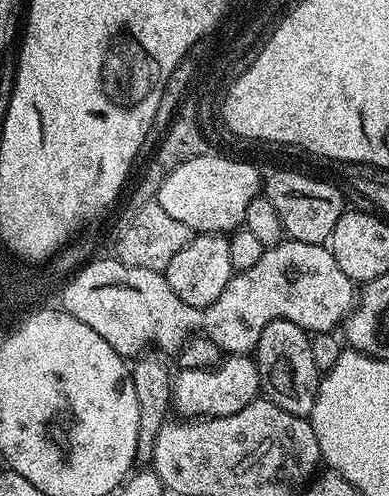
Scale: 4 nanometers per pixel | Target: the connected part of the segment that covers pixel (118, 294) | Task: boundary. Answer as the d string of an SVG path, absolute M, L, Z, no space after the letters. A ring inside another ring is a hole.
M291 239L281 240L280 244L265 248L262 259L254 263L254 267L233 272L230 283L226 283L226 291L214 299L205 309L190 307L190 303L182 303L178 295L170 287L170 283L158 269L146 267L130 267L126 263L115 259L98 261L92 259L67 279L59 290L60 301L64 312L68 313L78 323L86 323L118 355L125 359L135 359L149 347L164 355L175 355L180 352L189 339L203 334L218 343L221 354L248 355L253 352L266 327L271 321L289 321L298 323L310 335L318 333L332 333L352 312L357 300L357 286L338 267L338 259L334 259L331 248L327 244L315 245L302 243Z

